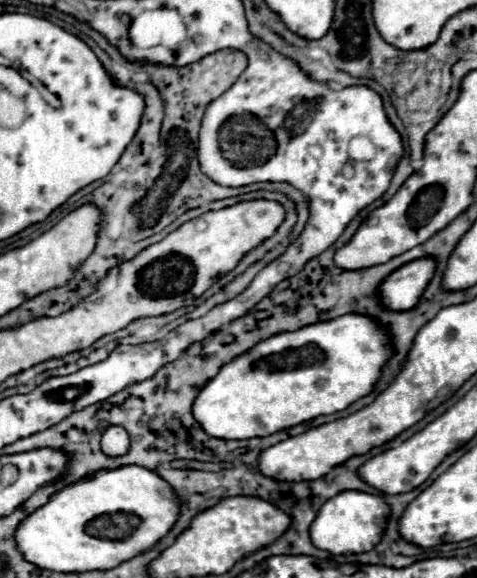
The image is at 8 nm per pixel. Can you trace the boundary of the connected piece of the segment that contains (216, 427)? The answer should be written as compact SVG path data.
M347 313L343 317L307 325L291 333L273 335L227 363L217 373L217 377L213 377L199 391L193 403L193 415L211 437L251 439L273 435L281 429L295 427L319 415L343 411L351 403L373 391L375 381L379 381L379 369L383 369L383 365L395 353L391 339L393 337L389 329L379 329L379 325L371 321L371 317L359 317L359 313Z

